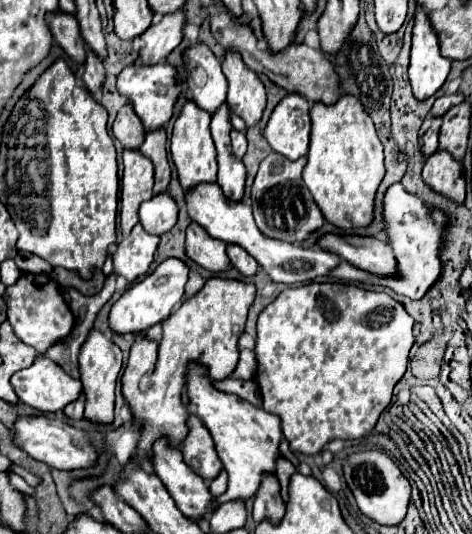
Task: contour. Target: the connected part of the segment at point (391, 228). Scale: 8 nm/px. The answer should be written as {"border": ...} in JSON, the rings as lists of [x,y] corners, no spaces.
{"border":[[[394,183],[392,187],[388,187],[388,191],[384,193],[384,237],[388,241],[388,245],[392,245],[394,249],[394,257],[398,261],[396,265],[396,277],[380,277],[374,273],[364,273],[358,269],[350,269],[350,267],[336,267],[332,271],[332,277],[336,279],[344,279],[344,281],[370,281],[382,287],[390,287],[392,291],[396,291],[398,295],[406,295],[410,299],[420,299],[438,279],[442,265],[440,265],[440,247],[442,247],[442,231],[448,223],[448,217],[442,211],[428,211],[426,205],[404,191],[404,187],[400,183]]]}

